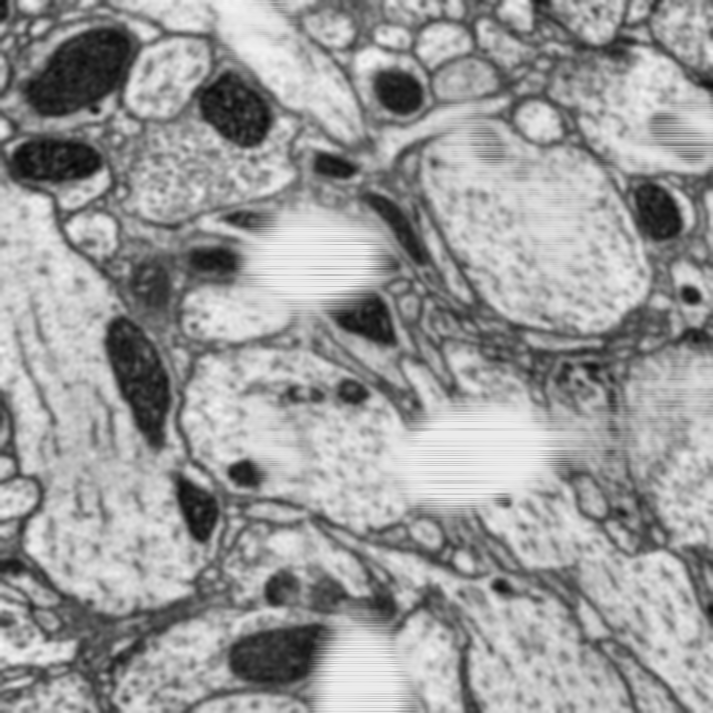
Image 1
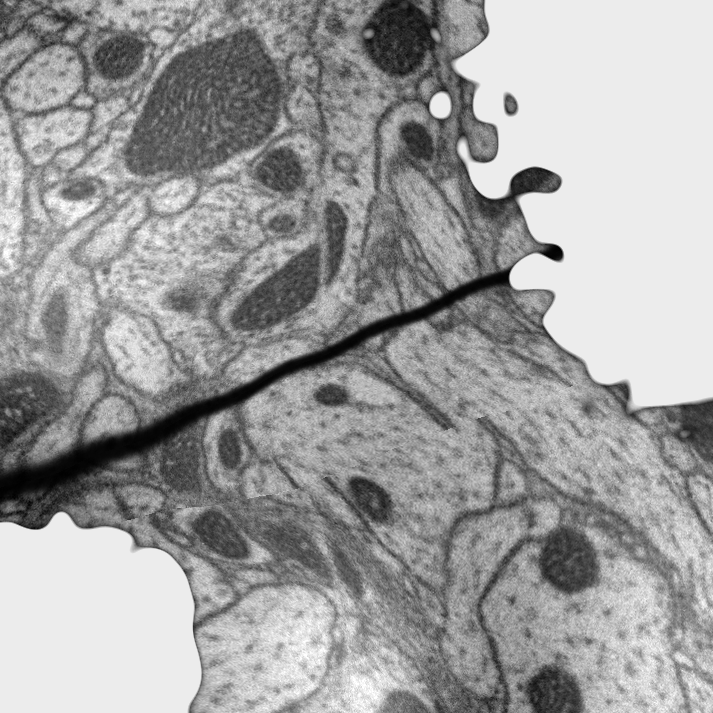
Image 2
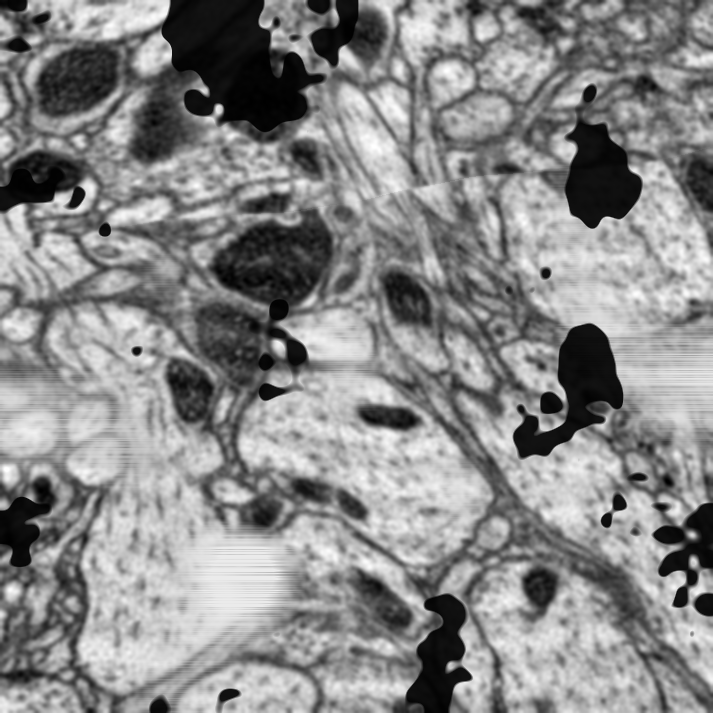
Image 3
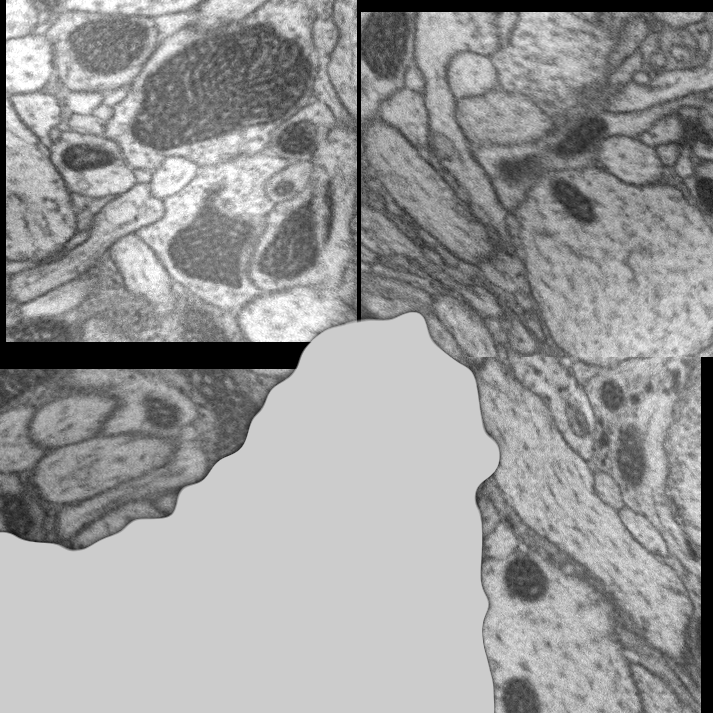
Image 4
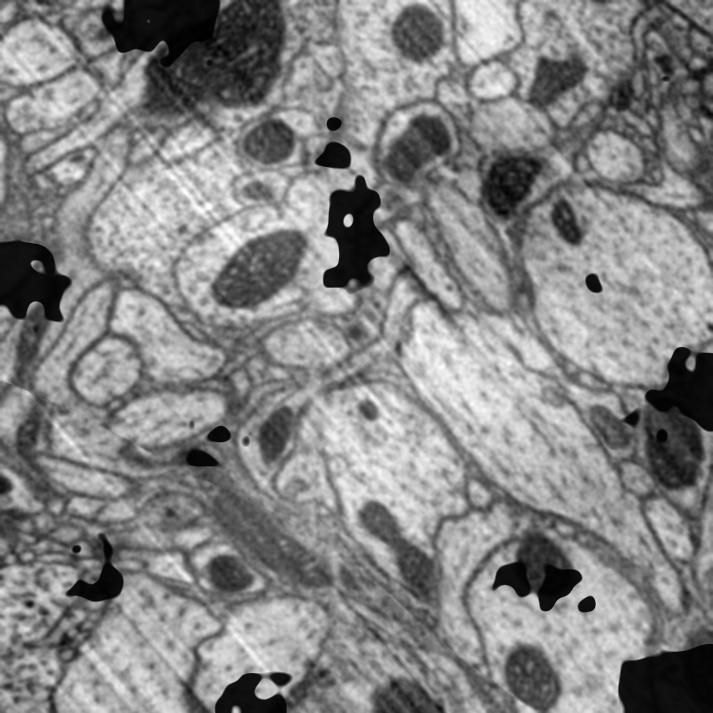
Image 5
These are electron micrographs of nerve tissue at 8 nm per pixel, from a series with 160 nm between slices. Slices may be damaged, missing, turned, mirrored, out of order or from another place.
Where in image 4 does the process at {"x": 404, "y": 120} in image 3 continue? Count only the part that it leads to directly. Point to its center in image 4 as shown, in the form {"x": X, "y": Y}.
{"x": 409, "y": 112}

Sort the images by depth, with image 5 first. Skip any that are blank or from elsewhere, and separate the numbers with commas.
5, 2, 4, 3, 1

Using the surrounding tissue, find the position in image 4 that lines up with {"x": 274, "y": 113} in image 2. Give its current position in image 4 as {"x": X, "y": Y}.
{"x": 296, "y": 83}

